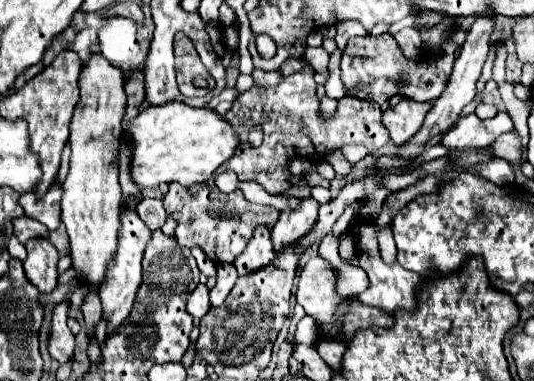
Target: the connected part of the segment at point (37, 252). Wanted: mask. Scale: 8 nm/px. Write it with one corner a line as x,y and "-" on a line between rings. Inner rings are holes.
31,238
27,244
27,258
23,262
29,282
33,282
39,292
51,292
57,284
57,260
59,252
49,242
49,238

